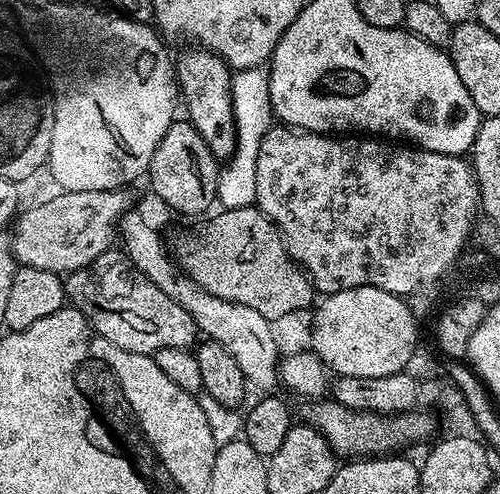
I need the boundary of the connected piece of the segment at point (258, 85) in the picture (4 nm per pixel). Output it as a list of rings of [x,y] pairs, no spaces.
[[[267,66],[238,71],[232,77],[232,104],[236,122],[236,151],[231,159],[223,164],[220,181],[216,184],[216,197],[224,209],[238,209],[255,204],[258,189],[258,149],[268,130],[274,125],[270,105],[270,85]]]

